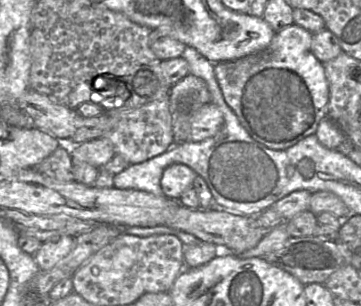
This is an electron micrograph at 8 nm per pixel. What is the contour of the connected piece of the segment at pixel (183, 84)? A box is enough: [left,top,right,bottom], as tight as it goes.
[169,73,211,145]

